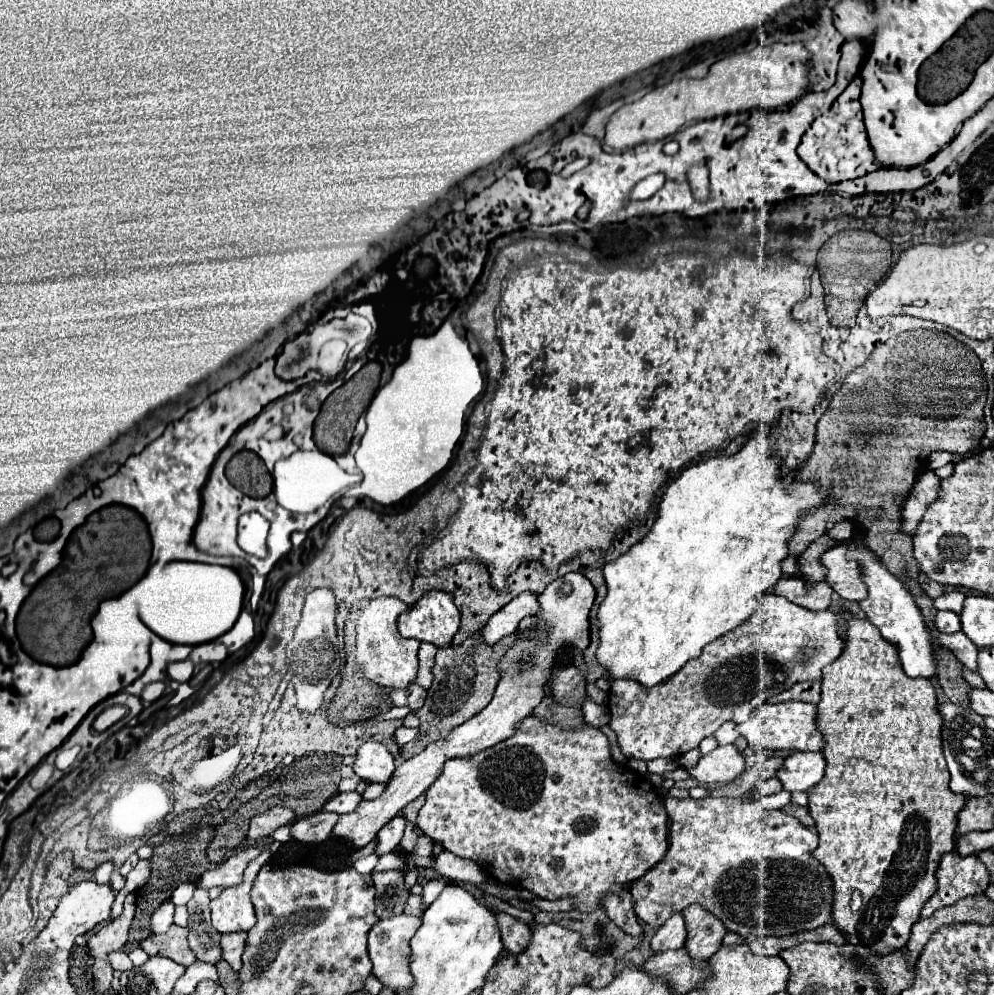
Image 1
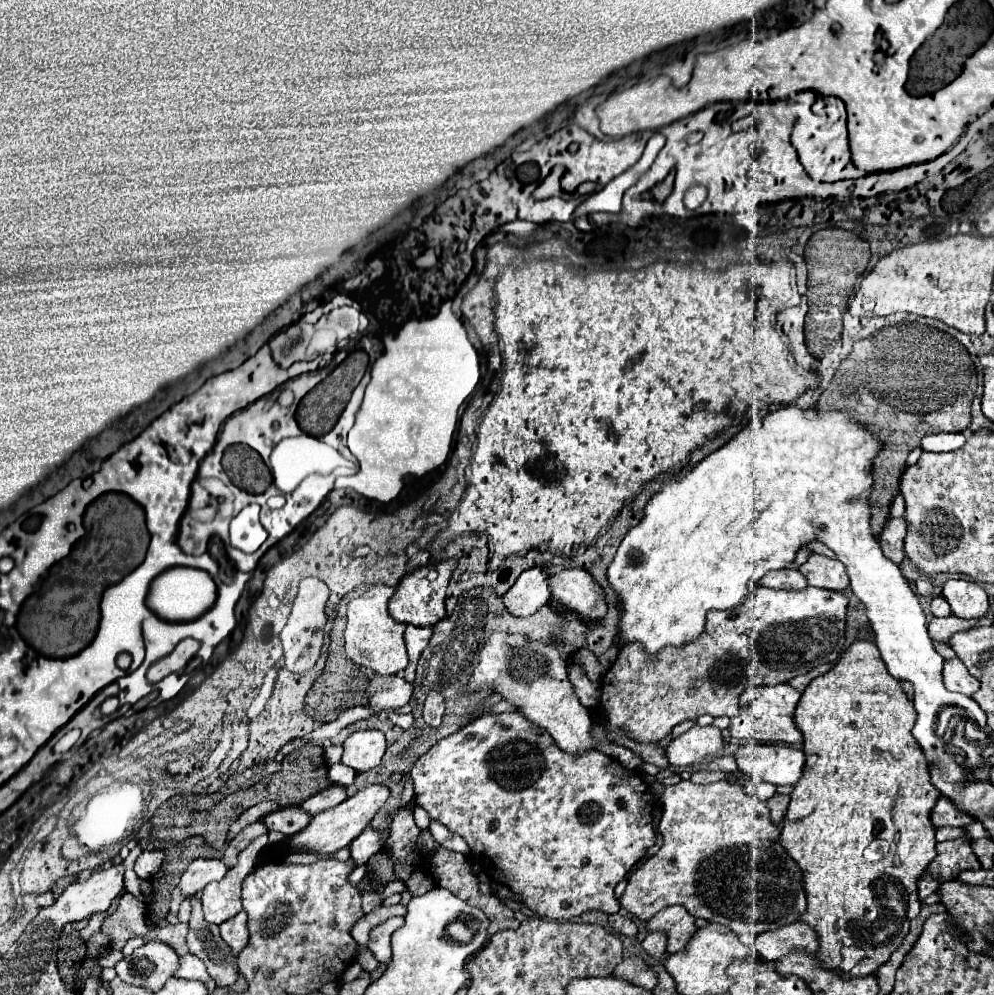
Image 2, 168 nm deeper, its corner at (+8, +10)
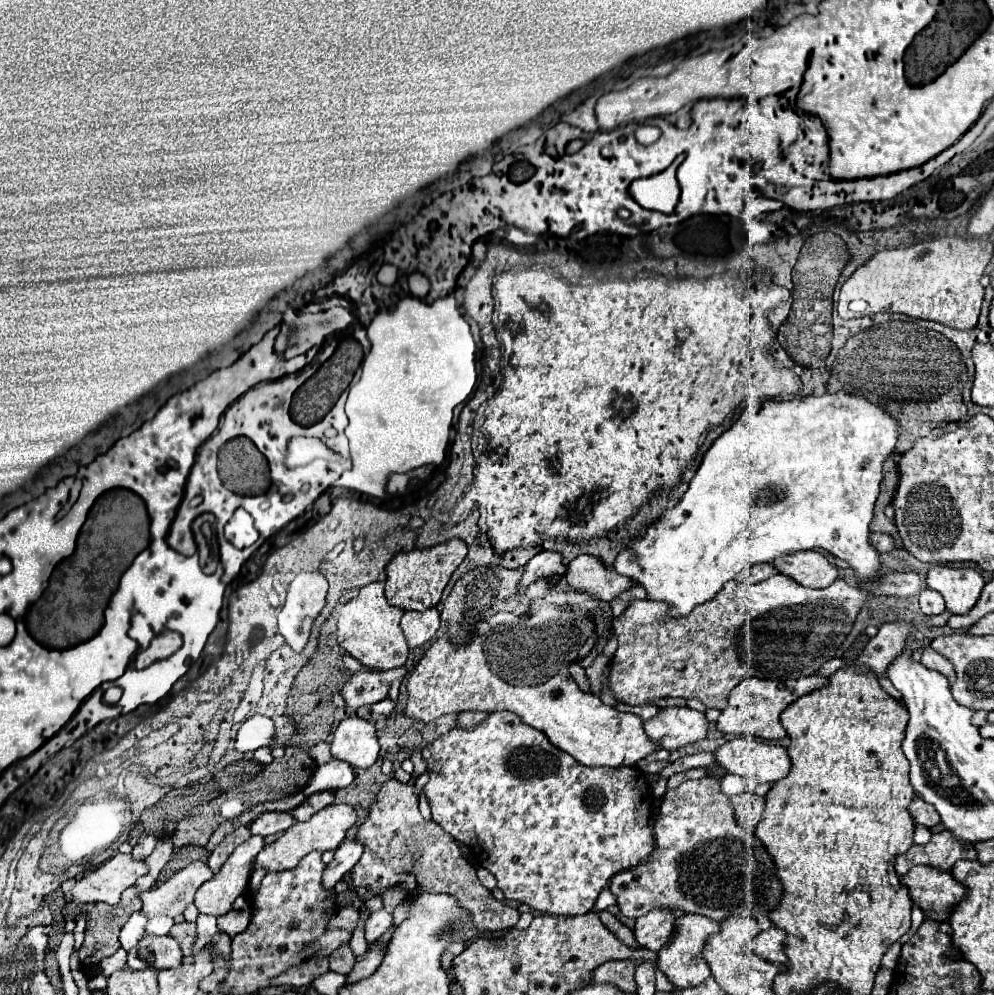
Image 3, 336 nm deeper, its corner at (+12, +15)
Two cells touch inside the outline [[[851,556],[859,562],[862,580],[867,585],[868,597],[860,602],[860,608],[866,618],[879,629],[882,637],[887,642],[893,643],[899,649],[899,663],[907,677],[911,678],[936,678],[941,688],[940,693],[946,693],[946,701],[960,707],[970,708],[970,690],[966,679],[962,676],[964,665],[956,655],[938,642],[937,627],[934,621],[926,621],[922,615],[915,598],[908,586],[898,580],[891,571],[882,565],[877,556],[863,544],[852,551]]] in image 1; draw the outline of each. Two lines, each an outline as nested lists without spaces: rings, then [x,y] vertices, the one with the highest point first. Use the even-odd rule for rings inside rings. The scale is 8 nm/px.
[[[863,544],[852,551],[851,556],[859,562],[862,580],[867,585],[868,597],[860,602],[860,608],[866,618],[879,629],[887,642],[893,643],[899,649],[899,663],[907,677],[933,678],[936,676],[937,666],[933,657],[933,644],[927,633],[927,621],[922,615],[915,598],[908,586],[898,580],[891,571],[882,565],[877,556]]]
[[[928,621],[927,633],[931,644],[933,644],[933,657],[937,666],[936,682],[941,688],[940,693],[946,693],[946,701],[952,702],[960,707],[970,708],[970,690],[966,679],[962,676],[964,665],[956,655],[938,642],[937,627],[934,621]]]

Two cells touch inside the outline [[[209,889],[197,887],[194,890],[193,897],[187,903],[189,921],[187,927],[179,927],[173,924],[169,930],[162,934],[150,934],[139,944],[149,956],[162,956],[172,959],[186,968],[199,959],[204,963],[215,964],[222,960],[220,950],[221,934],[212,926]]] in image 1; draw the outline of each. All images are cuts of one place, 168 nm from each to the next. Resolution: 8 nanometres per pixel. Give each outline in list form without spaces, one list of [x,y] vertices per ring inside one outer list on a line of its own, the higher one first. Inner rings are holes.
[[[197,887],[187,903],[189,921],[189,947],[196,959],[215,964],[222,960],[220,950],[221,934],[212,926],[209,889]]]
[[[173,924],[162,934],[150,934],[139,944],[149,956],[162,956],[172,959],[186,968],[196,961],[196,957],[189,947],[189,930]]]

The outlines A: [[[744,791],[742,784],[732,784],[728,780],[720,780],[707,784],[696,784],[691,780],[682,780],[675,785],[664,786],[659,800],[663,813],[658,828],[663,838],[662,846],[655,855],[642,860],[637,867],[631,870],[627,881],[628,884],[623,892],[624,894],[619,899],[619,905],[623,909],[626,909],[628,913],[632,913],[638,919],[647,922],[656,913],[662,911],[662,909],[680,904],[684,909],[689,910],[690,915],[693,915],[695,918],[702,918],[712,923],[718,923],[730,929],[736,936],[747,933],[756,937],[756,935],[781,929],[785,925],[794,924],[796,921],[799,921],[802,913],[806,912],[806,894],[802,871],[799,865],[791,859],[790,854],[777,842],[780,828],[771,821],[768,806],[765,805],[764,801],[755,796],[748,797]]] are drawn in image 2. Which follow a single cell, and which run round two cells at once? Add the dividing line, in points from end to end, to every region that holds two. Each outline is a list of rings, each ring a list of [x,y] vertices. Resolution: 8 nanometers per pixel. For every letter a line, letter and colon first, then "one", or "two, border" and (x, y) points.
A: one

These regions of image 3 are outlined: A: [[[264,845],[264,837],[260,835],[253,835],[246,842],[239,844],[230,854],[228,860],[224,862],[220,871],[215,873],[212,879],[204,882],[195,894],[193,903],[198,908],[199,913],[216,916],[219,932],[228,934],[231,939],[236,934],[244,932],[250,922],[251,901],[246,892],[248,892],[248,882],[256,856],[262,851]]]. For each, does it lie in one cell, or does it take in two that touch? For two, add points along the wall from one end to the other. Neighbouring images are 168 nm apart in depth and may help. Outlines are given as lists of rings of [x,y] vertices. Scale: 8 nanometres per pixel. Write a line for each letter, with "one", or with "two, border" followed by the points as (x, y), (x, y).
A: two, border (245, 894), (241, 894), (231, 904), (227, 912), (216, 916)

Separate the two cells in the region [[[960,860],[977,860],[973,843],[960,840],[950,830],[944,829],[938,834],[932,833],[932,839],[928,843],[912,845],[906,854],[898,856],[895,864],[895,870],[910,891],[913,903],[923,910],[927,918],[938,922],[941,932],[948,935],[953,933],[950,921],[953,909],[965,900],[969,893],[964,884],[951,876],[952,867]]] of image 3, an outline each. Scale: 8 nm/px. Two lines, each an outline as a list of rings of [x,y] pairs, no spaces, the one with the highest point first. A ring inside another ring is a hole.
[[[950,830],[932,833],[932,839],[925,844],[914,844],[912,848],[896,859],[898,876],[906,876],[914,867],[931,866],[942,872],[951,872],[960,860],[977,860],[973,843],[960,840]]]
[[[931,866],[914,867],[900,880],[924,915],[938,922],[941,932],[951,935],[953,909],[966,899],[968,888],[955,880],[951,872],[942,872]]]

